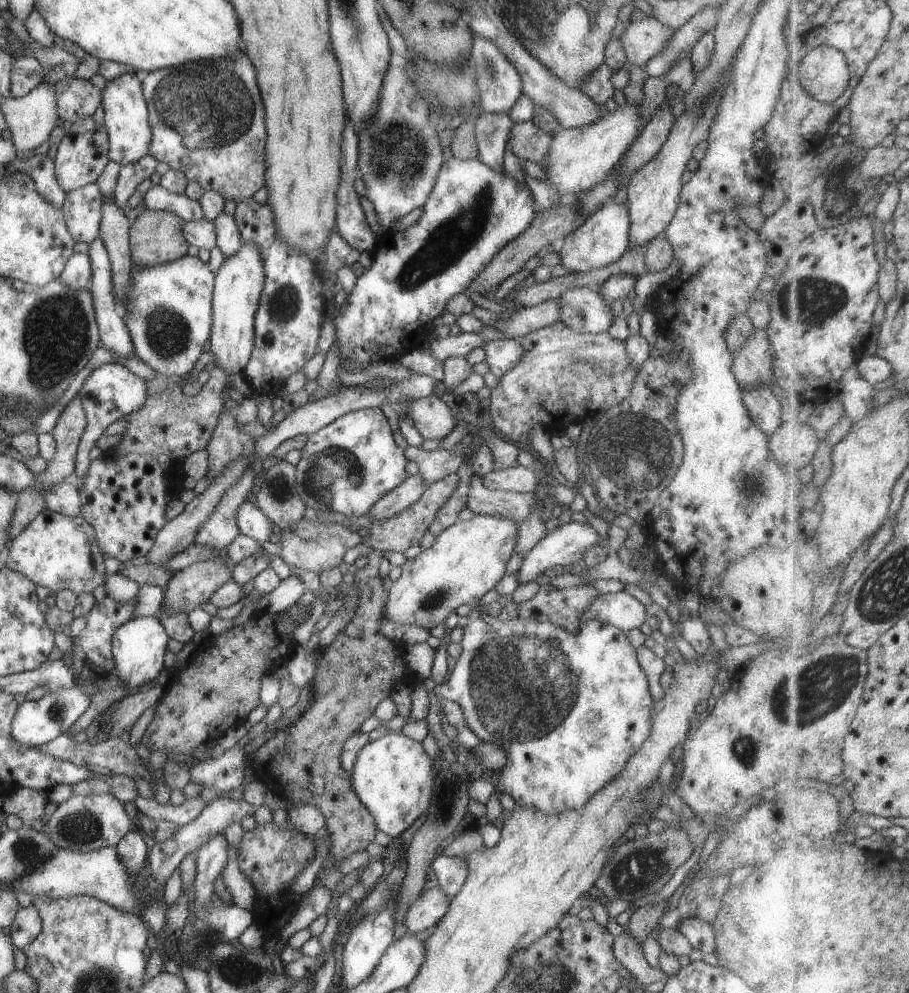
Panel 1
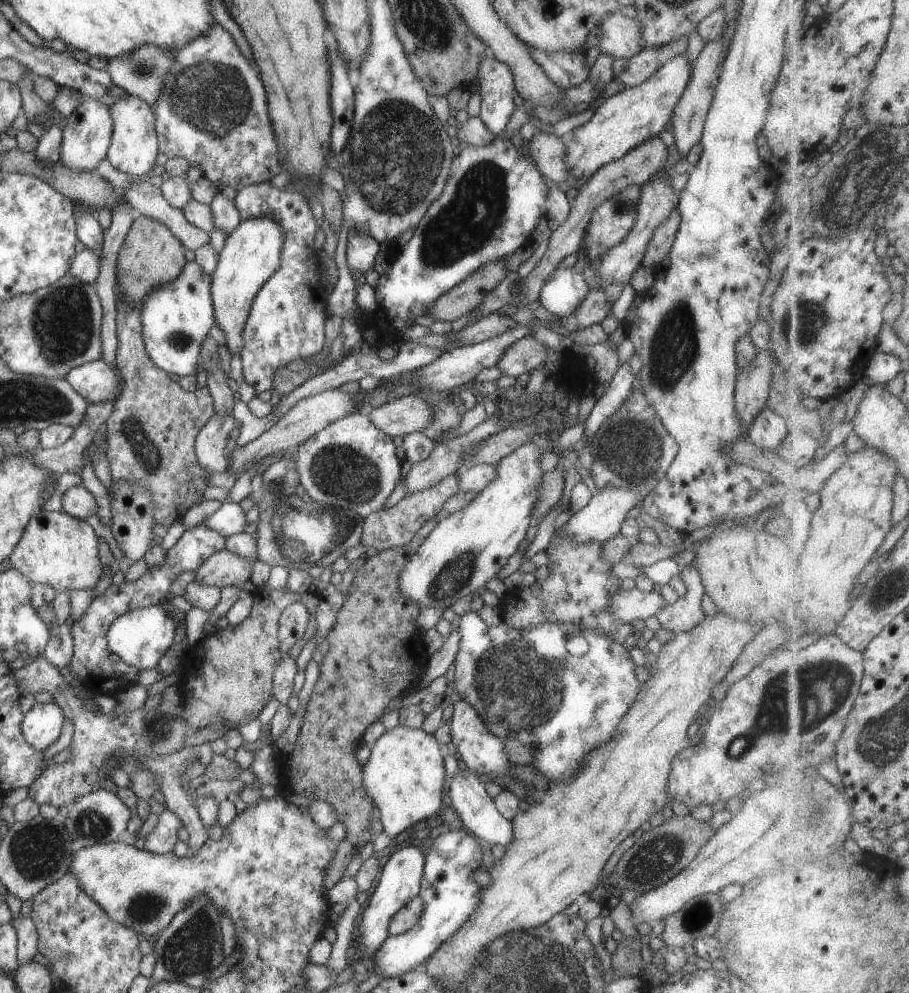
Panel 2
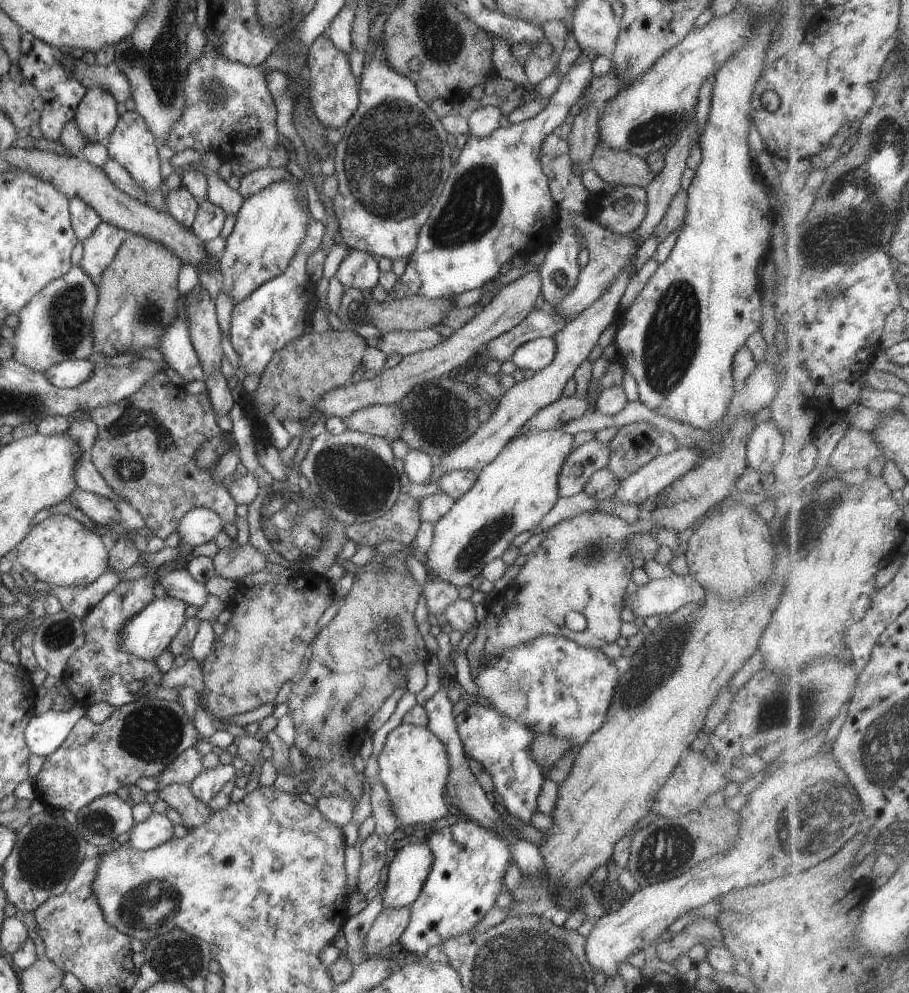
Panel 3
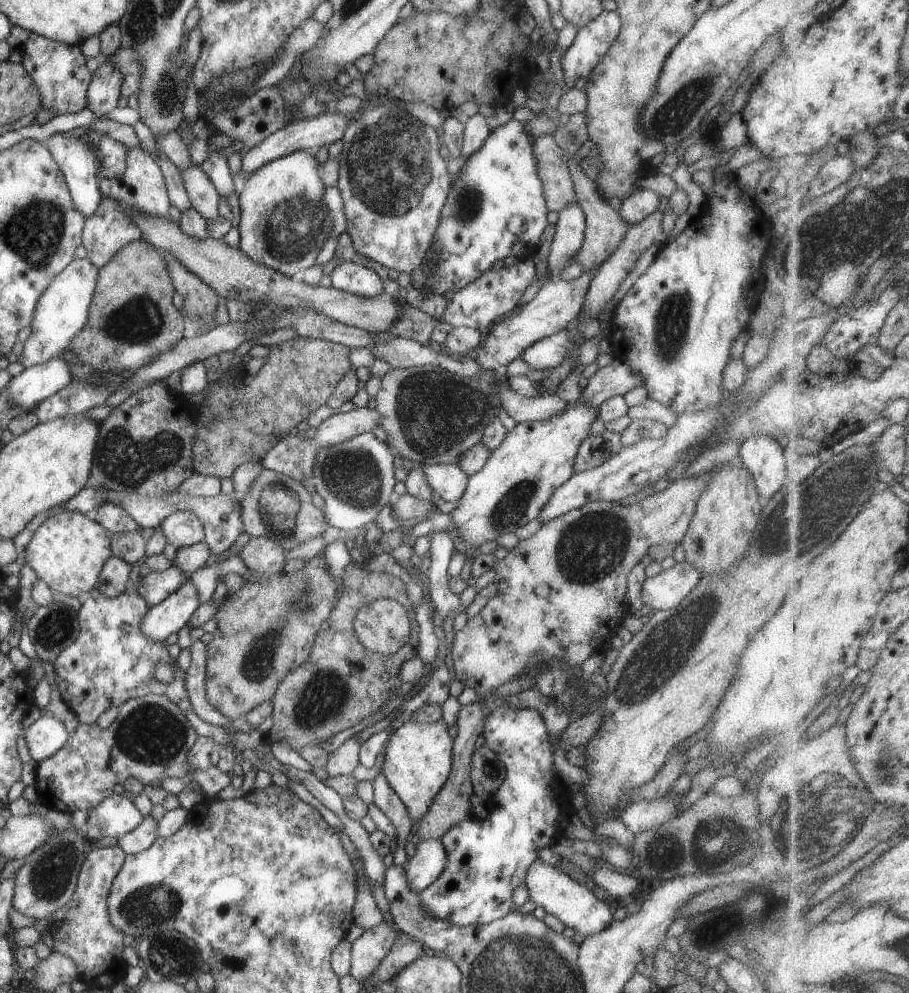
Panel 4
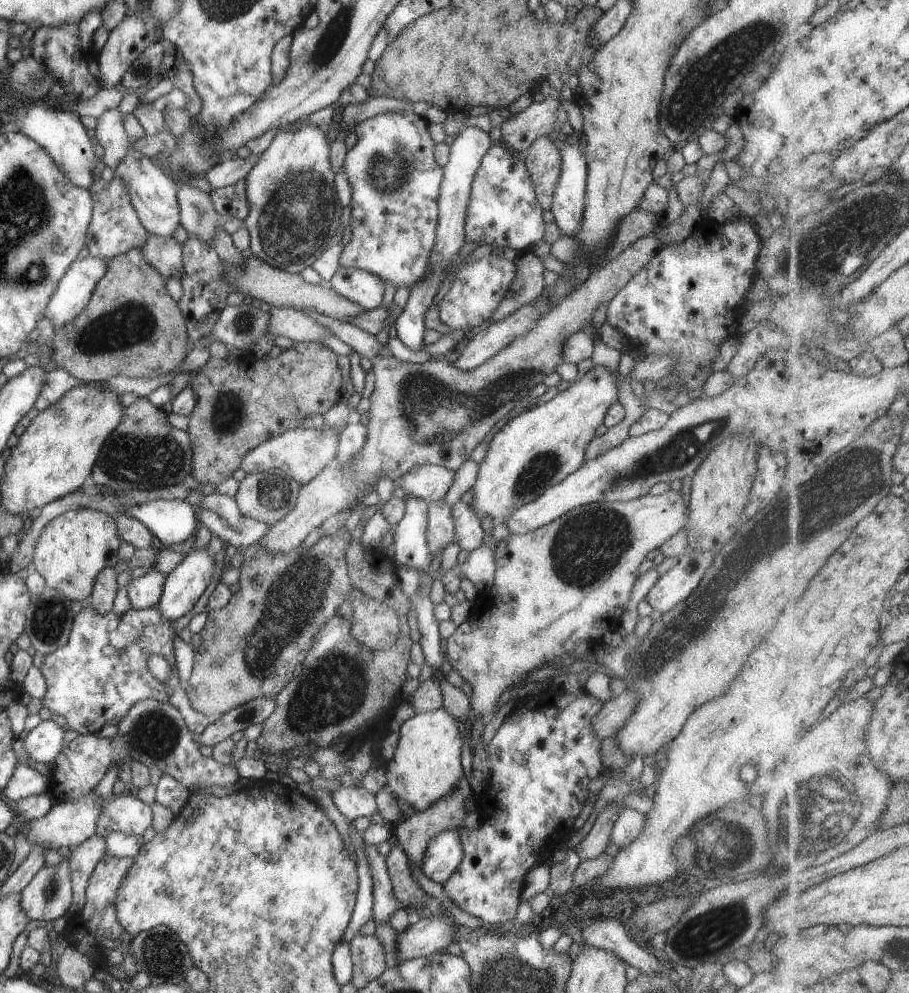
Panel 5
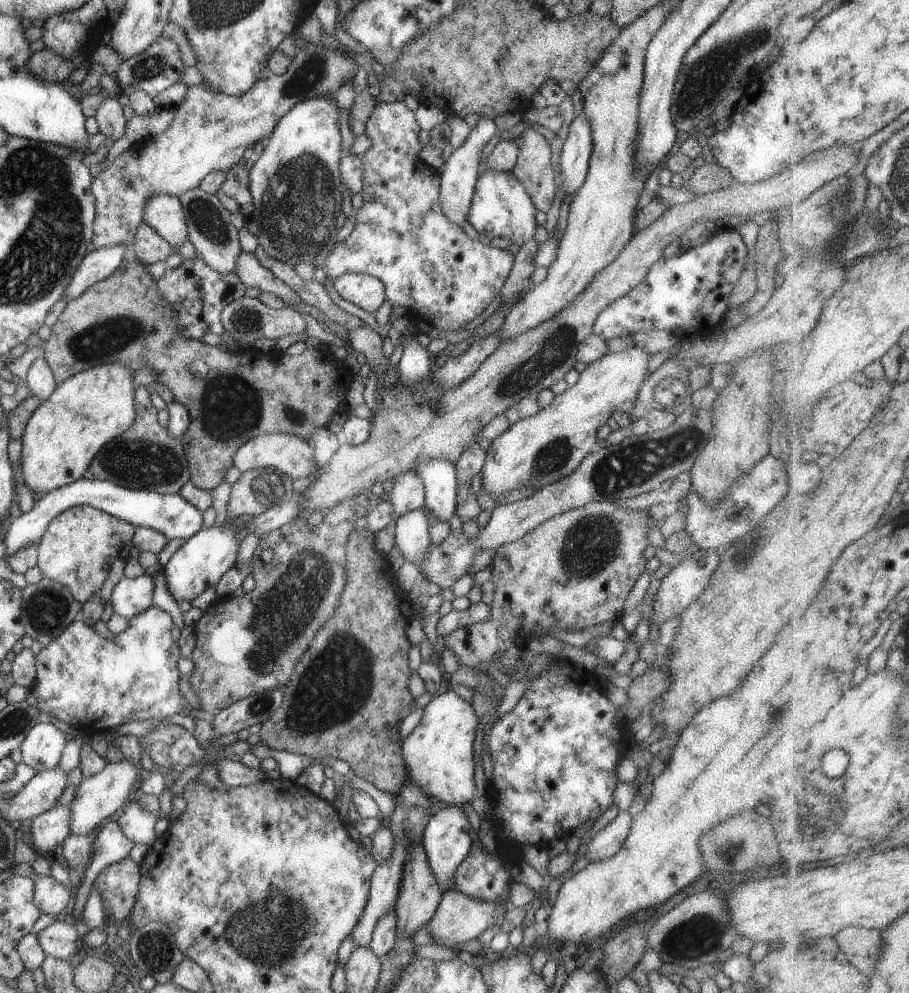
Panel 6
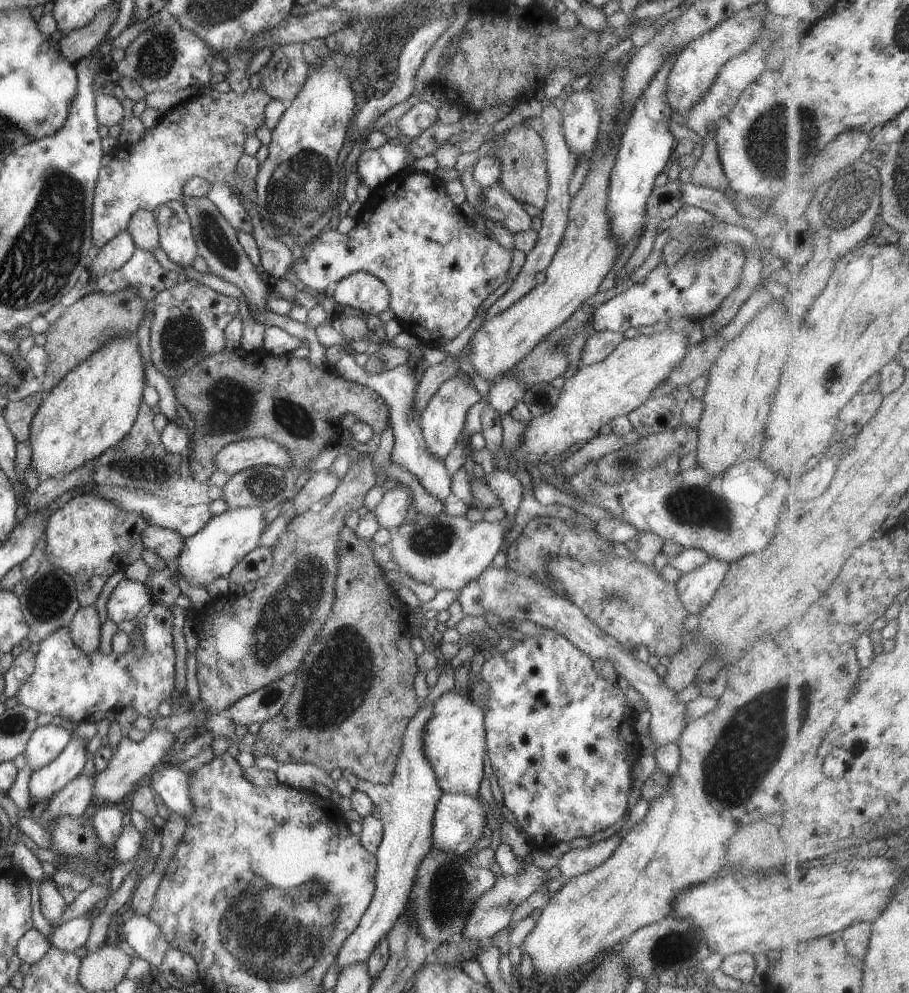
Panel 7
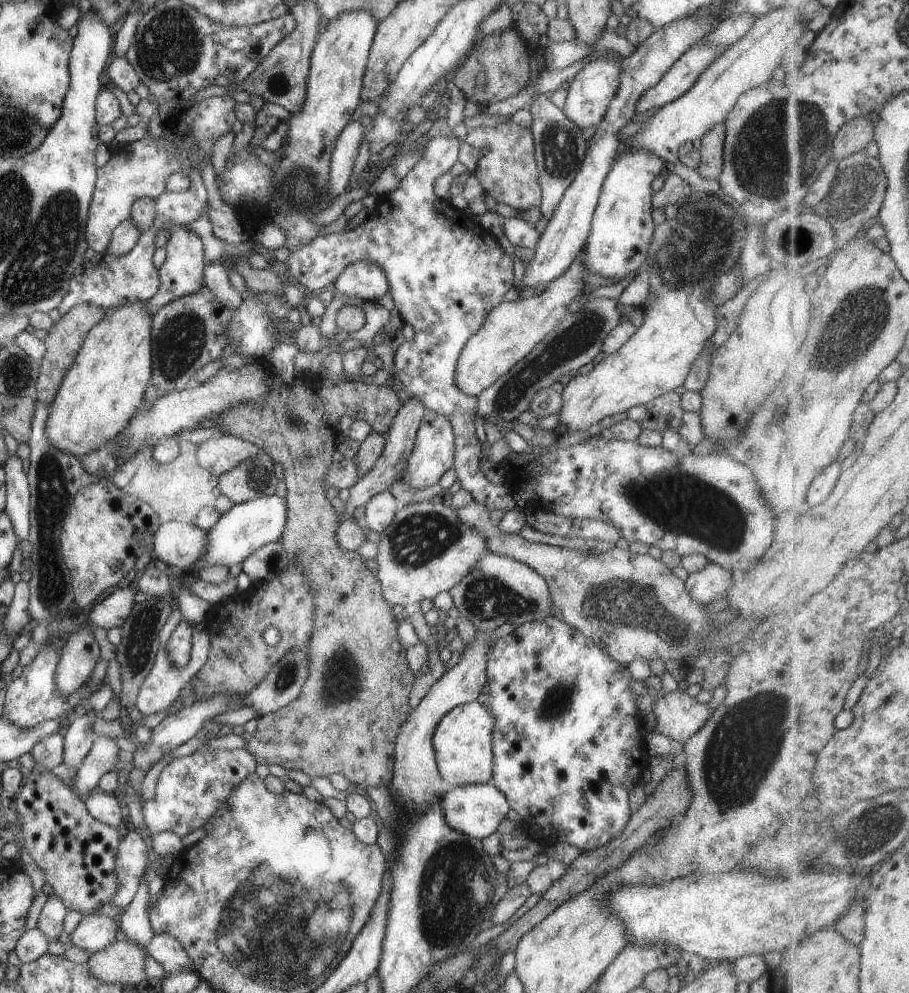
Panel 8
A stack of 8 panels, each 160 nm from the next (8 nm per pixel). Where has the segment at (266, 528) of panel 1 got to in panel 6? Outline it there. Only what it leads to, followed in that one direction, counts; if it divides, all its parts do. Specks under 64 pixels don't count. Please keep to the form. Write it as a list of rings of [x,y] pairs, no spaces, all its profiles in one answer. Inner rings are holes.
[[[79,478],[68,485],[46,492],[38,502],[34,503],[29,512],[21,513],[19,517],[12,518],[3,540],[6,544],[6,558],[22,546],[37,543],[44,533],[47,523],[61,511],[75,505],[93,507],[123,522],[128,522],[134,527],[150,528],[165,535],[168,540],[189,538],[202,528],[202,512],[190,505],[178,492],[161,494],[145,489],[137,491],[117,486],[108,480]]]

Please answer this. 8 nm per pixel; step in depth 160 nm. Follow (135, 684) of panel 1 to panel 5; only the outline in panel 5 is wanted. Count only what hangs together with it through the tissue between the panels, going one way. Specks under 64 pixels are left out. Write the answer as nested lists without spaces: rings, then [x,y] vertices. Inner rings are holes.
[[[201,546],[201,548],[193,548],[185,554],[175,569],[165,576],[165,583],[156,605],[159,614],[163,614],[165,620],[173,622],[190,612],[211,580],[214,564],[214,556],[208,552],[208,546]]]

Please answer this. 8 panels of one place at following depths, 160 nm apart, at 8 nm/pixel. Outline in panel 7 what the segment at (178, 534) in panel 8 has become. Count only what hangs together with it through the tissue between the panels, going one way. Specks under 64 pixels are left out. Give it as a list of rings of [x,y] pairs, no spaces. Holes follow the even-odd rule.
[[[147,525],[140,534],[141,542],[164,561],[177,558],[182,552],[183,538],[178,533],[155,525]]]

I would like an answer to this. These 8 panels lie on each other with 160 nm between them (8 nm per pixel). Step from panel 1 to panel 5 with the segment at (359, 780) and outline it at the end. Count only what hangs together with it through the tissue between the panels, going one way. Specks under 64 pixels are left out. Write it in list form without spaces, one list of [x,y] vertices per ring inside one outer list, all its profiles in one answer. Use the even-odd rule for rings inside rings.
[[[439,706],[437,710],[415,713],[409,720],[405,720],[399,728],[399,740],[397,740],[393,757],[385,765],[387,768],[385,785],[401,800],[407,800],[407,804],[413,806],[414,811],[426,810],[433,802],[447,798],[447,794],[457,790],[457,784],[463,777],[460,762],[463,737],[460,734],[461,731],[458,730],[457,722],[459,720],[448,714],[443,706]]]

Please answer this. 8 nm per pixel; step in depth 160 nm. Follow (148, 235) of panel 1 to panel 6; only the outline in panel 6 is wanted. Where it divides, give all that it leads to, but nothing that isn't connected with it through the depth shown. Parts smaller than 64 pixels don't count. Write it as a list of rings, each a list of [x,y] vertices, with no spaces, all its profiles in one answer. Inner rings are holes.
[[[123,259],[119,263],[119,266],[117,266],[107,278],[93,283],[76,299],[70,300],[63,307],[61,314],[59,314],[57,320],[53,323],[53,327],[50,329],[49,337],[41,344],[41,357],[51,369],[57,383],[63,382],[66,378],[85,369],[94,367],[97,364],[119,363],[126,366],[133,374],[135,374],[141,366],[149,367],[153,371],[155,382],[161,382],[163,386],[167,386],[174,395],[173,398],[187,409],[189,422],[187,428],[180,436],[180,441],[187,461],[188,480],[197,488],[208,491],[215,488],[217,484],[222,481],[223,476],[225,476],[225,471],[230,465],[230,456],[239,446],[247,442],[247,440],[269,434],[270,432],[283,432],[309,440],[316,428],[326,426],[332,414],[344,412],[349,407],[346,400],[346,390],[349,385],[347,378],[345,378],[345,370],[347,370],[347,368],[343,368],[341,362],[335,362],[335,359],[329,354],[329,351],[322,347],[305,347],[301,354],[291,356],[280,352],[278,349],[271,349],[267,352],[255,348],[225,350],[219,348],[217,345],[206,345],[199,339],[193,340],[181,337],[176,329],[175,312],[173,312],[172,306],[158,293],[155,278],[147,272],[146,266],[137,259]]]

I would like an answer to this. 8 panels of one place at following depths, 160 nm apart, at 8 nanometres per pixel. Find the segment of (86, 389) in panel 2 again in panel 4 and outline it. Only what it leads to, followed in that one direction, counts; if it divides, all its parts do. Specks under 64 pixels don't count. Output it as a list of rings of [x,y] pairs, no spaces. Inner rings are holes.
[[[51,358],[42,364],[25,368],[9,378],[4,387],[5,396],[15,406],[29,411],[37,403],[71,382],[69,366],[62,359]]]

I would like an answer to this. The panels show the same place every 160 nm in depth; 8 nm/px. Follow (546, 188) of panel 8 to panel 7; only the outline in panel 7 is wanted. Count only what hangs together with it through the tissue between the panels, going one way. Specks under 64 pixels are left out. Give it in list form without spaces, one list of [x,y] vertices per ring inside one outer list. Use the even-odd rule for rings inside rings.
[[[553,104],[543,106],[540,119],[543,121],[543,130],[541,134],[544,142],[544,153],[546,160],[546,173],[548,178],[548,185],[546,190],[546,201],[542,206],[541,224],[538,230],[537,242],[533,248],[525,255],[523,265],[520,271],[513,280],[511,286],[507,288],[506,292],[499,296],[489,308],[484,310],[483,321],[490,319],[492,316],[499,314],[514,302],[517,302],[528,290],[531,290],[535,284],[535,274],[540,270],[545,270],[547,265],[551,262],[559,241],[565,227],[567,226],[567,211],[568,204],[570,203],[571,196],[567,193],[567,183],[575,168],[576,156],[570,151],[566,145],[563,131],[562,131],[562,114],[558,108]]]

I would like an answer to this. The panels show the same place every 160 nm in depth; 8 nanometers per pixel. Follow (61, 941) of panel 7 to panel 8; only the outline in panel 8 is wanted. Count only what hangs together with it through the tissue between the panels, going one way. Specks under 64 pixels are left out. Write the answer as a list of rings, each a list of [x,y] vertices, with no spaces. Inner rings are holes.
[[[85,915],[68,934],[70,944],[93,954],[115,941],[115,928],[117,928],[116,918]]]

